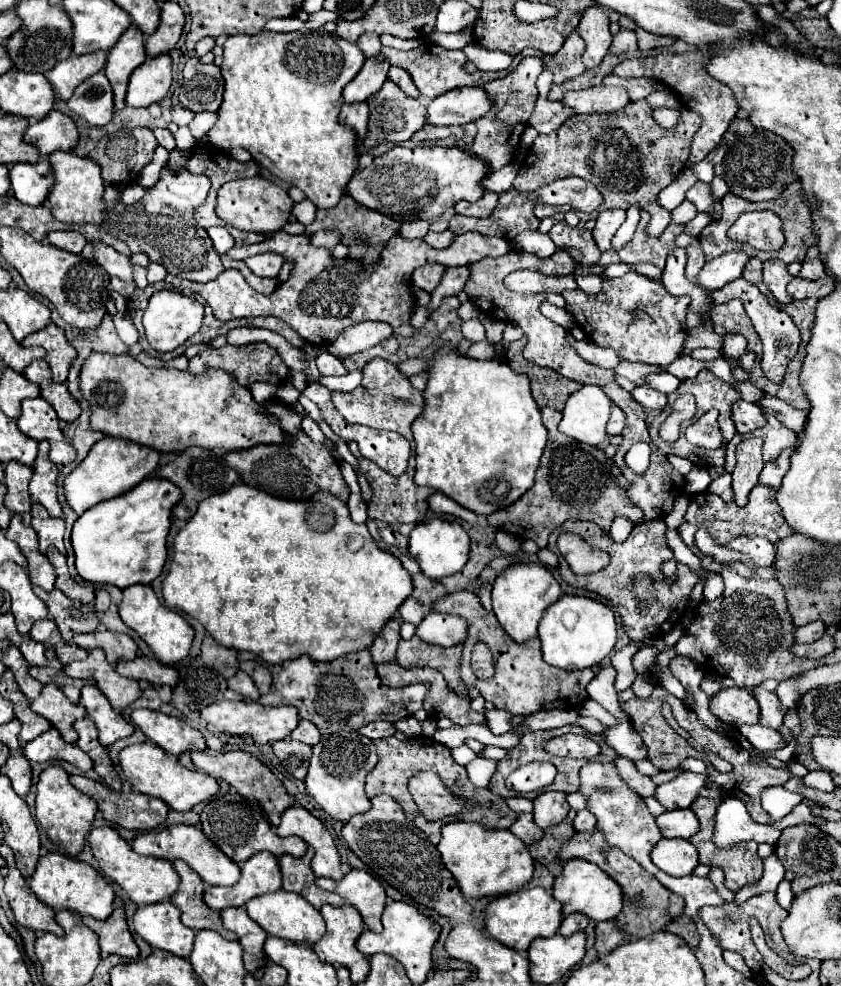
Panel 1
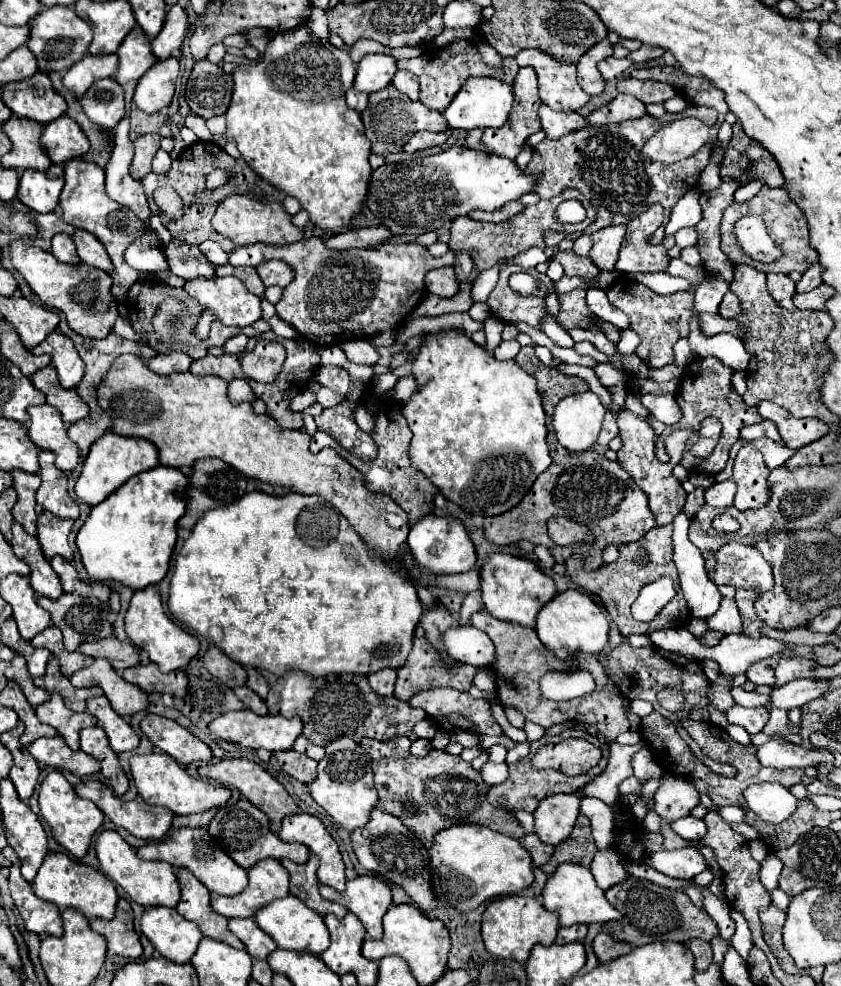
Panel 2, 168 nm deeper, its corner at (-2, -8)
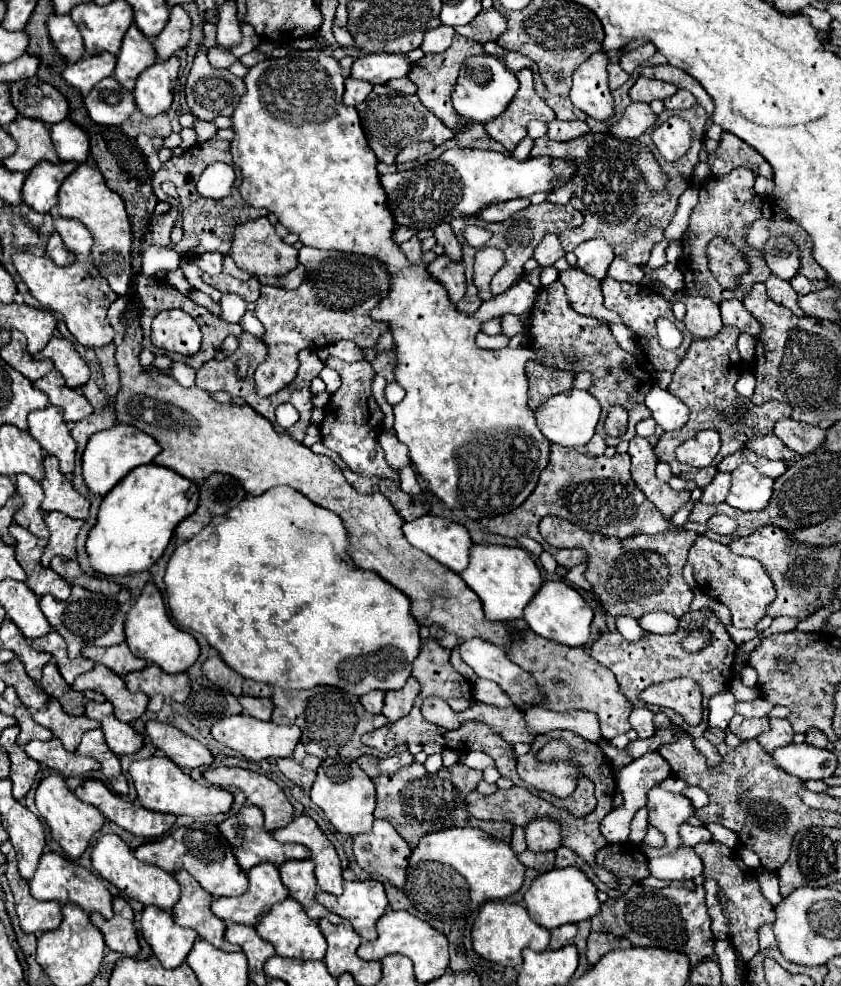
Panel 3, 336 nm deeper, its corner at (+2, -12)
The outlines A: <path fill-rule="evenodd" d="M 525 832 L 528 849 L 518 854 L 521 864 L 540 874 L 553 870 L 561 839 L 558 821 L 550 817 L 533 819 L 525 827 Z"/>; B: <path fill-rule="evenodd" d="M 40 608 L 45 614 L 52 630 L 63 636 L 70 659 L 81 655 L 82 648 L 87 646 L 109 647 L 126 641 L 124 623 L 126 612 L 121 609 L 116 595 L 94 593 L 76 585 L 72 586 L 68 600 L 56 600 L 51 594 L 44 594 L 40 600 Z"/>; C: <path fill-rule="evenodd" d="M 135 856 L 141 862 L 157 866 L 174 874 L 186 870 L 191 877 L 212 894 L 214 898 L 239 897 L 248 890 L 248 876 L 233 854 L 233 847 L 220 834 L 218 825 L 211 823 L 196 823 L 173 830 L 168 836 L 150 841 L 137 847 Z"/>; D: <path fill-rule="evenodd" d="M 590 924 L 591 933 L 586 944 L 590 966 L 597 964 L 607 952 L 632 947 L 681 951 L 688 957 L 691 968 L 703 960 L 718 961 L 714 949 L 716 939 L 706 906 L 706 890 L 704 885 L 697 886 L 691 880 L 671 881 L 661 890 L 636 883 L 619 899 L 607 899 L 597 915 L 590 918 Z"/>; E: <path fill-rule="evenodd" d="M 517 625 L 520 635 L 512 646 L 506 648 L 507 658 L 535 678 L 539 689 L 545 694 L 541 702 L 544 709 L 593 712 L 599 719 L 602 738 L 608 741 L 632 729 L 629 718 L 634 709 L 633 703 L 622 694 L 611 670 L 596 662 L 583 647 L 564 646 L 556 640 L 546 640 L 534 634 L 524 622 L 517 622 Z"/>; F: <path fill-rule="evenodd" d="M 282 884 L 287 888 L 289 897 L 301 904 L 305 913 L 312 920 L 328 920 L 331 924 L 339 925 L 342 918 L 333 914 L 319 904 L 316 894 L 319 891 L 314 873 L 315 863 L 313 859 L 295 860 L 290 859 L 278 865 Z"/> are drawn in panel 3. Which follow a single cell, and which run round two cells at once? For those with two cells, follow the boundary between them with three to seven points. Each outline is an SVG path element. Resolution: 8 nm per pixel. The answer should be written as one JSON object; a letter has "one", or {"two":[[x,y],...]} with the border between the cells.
{"A":{"two":[[527,849],[544,852],[549,850],[555,851]]},"B":"one","C":"one","D":{"two":[[591,931],[608,931],[621,935],[632,946]]},"E":"one","F":"one"}

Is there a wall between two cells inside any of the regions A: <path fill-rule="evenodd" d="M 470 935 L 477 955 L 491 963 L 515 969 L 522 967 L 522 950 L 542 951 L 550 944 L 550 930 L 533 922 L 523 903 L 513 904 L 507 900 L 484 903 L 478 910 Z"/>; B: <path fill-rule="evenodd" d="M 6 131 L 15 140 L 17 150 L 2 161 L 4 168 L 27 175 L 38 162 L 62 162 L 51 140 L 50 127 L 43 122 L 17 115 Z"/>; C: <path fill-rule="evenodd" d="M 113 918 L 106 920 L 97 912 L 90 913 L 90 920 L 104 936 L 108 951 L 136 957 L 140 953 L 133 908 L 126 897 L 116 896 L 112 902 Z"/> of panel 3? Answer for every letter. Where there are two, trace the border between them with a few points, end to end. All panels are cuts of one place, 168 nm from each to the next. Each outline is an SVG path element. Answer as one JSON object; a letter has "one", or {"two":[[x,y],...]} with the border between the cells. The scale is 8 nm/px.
{"A":"one","B":"one","C":"one"}

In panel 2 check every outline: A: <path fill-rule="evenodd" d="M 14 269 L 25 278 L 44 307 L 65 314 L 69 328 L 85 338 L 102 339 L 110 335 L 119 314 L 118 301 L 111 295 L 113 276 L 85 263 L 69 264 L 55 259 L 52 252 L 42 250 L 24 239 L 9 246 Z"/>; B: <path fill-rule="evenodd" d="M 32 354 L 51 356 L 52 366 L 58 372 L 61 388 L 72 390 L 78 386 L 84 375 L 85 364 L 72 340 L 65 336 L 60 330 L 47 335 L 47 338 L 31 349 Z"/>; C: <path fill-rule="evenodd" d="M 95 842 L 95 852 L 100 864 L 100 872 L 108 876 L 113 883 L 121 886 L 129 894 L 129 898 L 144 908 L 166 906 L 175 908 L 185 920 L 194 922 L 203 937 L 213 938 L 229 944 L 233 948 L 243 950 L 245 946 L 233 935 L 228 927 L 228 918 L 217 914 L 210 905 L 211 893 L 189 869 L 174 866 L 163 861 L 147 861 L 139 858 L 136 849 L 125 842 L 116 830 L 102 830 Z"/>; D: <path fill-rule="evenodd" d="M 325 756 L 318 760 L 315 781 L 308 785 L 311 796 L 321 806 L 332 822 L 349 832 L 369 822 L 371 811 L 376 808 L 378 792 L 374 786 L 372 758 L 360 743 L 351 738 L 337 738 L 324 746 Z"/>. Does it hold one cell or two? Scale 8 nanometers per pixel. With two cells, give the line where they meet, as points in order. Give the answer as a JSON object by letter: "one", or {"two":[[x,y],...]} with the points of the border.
{"A":"one","B":"one","C":{"two":[[175,870],[175,877],[179,885],[179,898],[176,907]]},"D":"one"}

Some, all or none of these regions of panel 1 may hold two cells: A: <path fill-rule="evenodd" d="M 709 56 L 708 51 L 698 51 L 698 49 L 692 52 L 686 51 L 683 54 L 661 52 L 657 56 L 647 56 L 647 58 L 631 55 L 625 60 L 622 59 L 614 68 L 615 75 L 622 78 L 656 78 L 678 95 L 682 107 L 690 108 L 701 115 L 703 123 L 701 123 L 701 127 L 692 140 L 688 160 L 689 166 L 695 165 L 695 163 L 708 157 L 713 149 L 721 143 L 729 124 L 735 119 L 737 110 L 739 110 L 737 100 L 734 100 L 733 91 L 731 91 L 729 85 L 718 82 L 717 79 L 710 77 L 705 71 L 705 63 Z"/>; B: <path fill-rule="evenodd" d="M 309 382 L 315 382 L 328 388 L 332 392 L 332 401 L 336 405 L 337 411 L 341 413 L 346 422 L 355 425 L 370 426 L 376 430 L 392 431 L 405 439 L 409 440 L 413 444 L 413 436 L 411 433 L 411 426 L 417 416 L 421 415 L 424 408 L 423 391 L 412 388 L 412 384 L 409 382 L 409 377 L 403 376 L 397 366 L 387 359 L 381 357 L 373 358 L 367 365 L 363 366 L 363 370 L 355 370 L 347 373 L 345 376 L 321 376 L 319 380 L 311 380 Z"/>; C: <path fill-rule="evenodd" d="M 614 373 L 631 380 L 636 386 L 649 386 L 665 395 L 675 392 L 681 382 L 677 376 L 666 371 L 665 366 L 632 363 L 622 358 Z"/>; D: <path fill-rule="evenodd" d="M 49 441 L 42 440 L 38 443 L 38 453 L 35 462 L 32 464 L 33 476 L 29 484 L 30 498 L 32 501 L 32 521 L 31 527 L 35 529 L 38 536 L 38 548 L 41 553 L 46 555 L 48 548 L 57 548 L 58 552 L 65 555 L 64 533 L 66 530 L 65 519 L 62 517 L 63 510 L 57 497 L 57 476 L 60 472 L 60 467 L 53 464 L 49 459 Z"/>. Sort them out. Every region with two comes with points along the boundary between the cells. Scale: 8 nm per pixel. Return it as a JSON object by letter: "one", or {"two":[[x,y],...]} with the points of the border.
{"A":"one","B":{"two":[[362,370],[363,374],[359,385],[348,392],[341,390],[332,392]]},"C":{"two":[[666,371],[651,373],[645,379],[646,385]]},"D":{"two":[[32,503],[38,502],[53,517],[61,517]]}}

